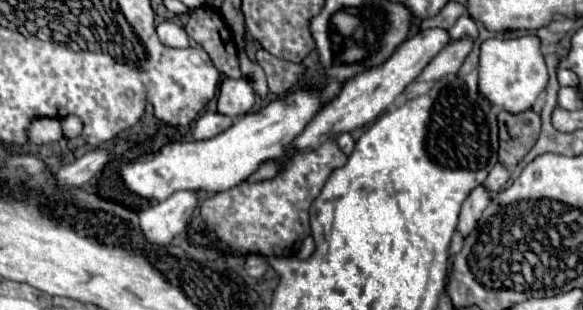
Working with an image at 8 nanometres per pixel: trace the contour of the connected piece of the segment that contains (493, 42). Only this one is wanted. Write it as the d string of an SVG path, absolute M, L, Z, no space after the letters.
M535 35L519 39L487 39L479 55L479 91L489 103L503 107L507 113L521 113L535 105L539 93L547 87L547 65L541 55L541 43Z

